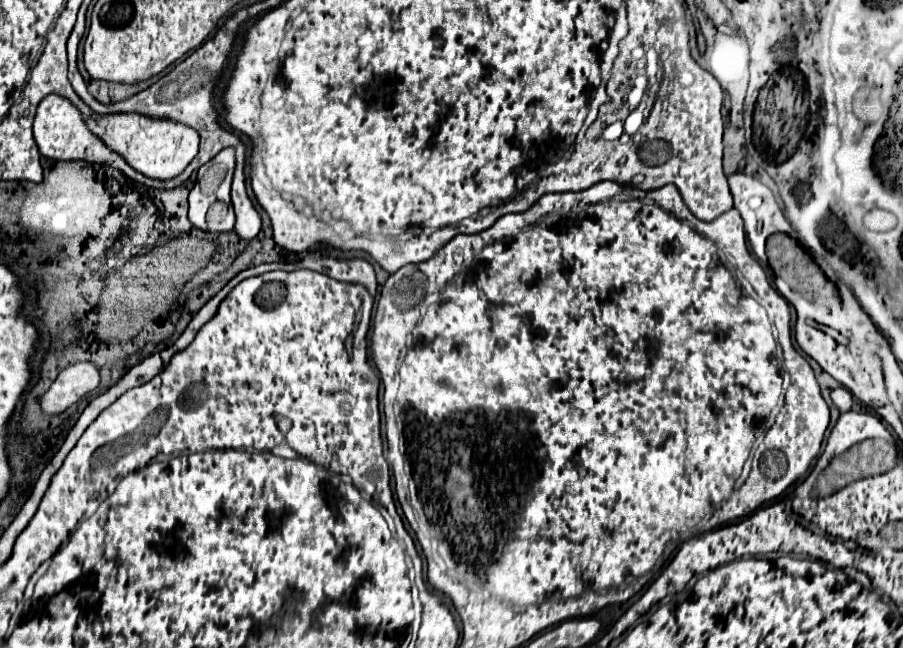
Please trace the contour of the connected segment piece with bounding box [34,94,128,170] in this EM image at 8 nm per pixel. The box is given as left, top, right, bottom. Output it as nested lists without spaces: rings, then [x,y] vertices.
[[[50,94],[40,102],[36,118],[34,118],[34,140],[38,144],[40,154],[50,160],[84,160],[90,164],[102,164],[102,166],[110,166],[116,170],[128,166],[118,154],[108,150],[104,146],[104,142],[98,140],[86,128],[82,114],[76,110],[76,106],[72,106],[70,100],[58,96],[58,94]]]

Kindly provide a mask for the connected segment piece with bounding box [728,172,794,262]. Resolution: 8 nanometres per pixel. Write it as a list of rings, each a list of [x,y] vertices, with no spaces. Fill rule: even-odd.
[[[736,172],[736,174],[728,176],[728,184],[730,184],[730,192],[734,196],[734,208],[740,212],[740,216],[744,220],[746,234],[748,234],[748,240],[752,244],[752,250],[758,256],[758,260],[764,262],[764,242],[766,242],[766,238],[770,234],[774,234],[774,232],[786,232],[786,234],[790,234],[794,228],[784,218],[784,212],[780,210],[776,198],[772,194],[772,190],[768,186],[764,186],[760,180]]]

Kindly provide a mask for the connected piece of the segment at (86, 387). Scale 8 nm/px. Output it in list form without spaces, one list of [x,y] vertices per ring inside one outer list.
[[[90,362],[72,364],[64,368],[50,390],[42,396],[42,410],[48,416],[64,412],[68,406],[80,400],[80,396],[86,396],[88,392],[94,392],[98,388],[100,374],[96,366]]]

